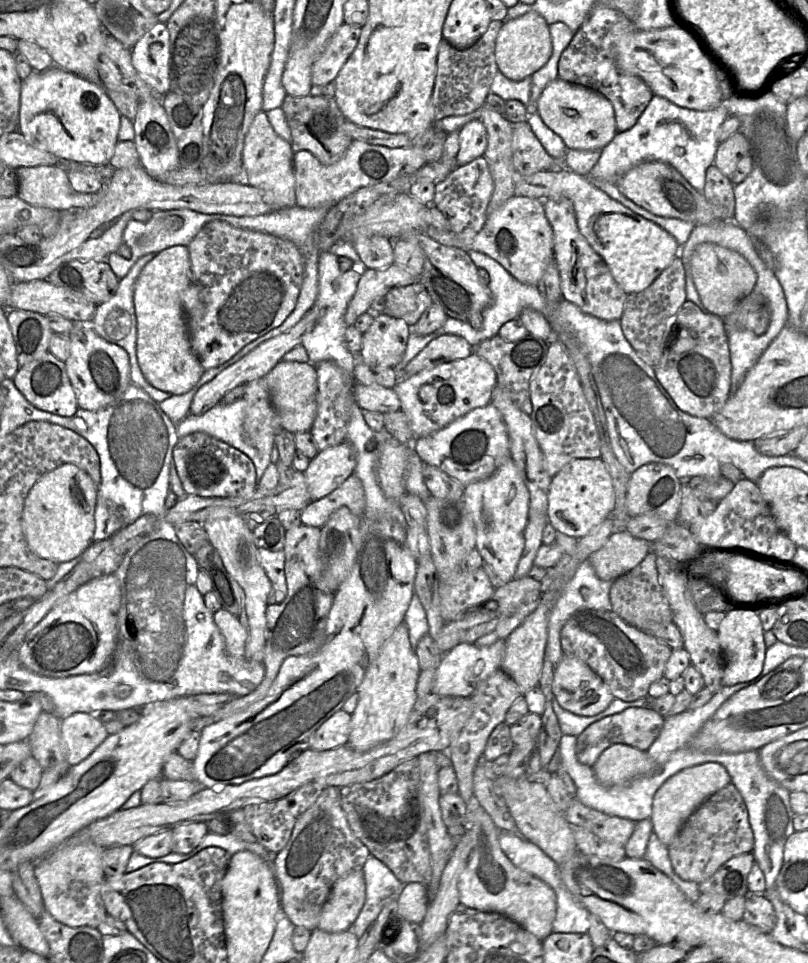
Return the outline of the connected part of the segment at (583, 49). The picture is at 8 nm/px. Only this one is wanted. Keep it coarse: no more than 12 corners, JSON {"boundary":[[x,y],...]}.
{"boundary":[[597,4],[558,63],[560,79],[612,103],[617,132],[654,96],[617,64],[619,39],[638,30]]}

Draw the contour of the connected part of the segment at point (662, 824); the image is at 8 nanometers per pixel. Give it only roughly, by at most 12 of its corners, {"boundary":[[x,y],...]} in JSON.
{"boundary":[[717,762],[686,768],[654,795],[653,832],[668,846],[731,783]]}

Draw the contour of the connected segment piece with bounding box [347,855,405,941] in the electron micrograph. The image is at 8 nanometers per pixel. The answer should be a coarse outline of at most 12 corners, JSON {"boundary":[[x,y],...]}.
{"boundary":[[379,859],[363,867],[364,904],[350,930],[358,939],[405,886]]}

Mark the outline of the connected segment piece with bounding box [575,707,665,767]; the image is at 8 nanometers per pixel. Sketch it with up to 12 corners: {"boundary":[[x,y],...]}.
{"boundary":[[630,707],[588,726],[576,757],[592,767],[615,744],[647,751],[665,717]]}

